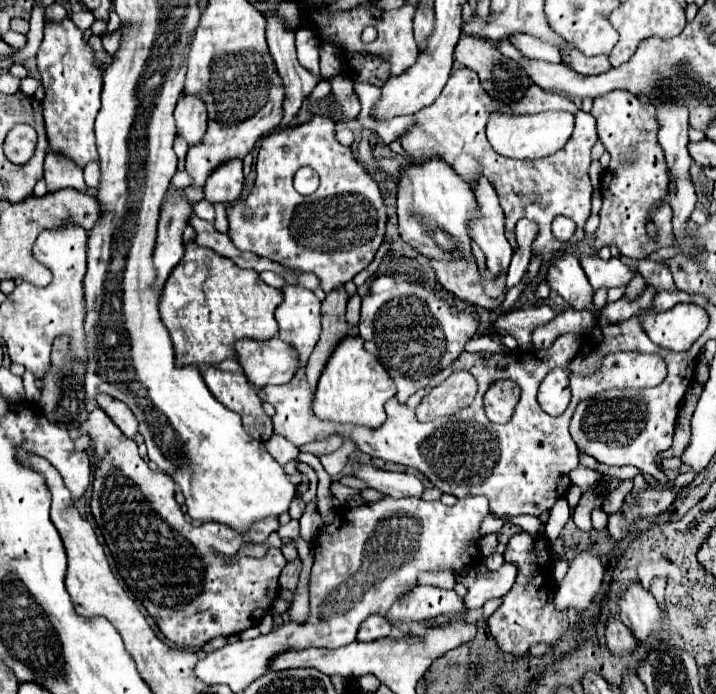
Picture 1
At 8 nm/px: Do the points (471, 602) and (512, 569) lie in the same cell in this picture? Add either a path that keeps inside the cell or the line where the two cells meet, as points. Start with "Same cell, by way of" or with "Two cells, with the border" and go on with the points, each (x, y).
Same cell, by way of (490, 585)

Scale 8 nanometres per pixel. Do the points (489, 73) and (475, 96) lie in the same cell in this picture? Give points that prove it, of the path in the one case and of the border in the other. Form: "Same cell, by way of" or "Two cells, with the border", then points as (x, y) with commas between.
Two cells, with the border (458, 66), (469, 68), (478, 73), (482, 88), (488, 93), (490, 98), (501, 102), (504, 106), (514, 105), (518, 102)

